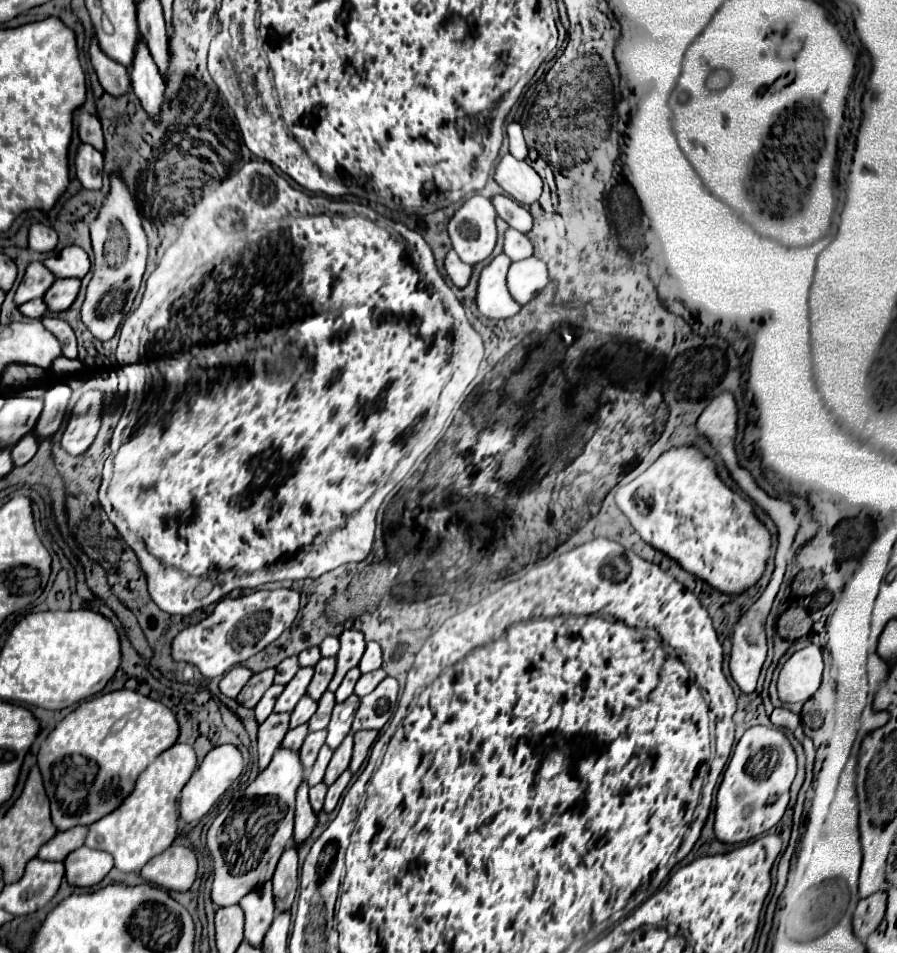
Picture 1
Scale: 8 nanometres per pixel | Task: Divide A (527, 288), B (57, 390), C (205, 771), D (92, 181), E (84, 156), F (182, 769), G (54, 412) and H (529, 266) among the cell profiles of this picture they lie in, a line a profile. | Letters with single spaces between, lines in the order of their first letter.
A H
B G
C
D E
F

